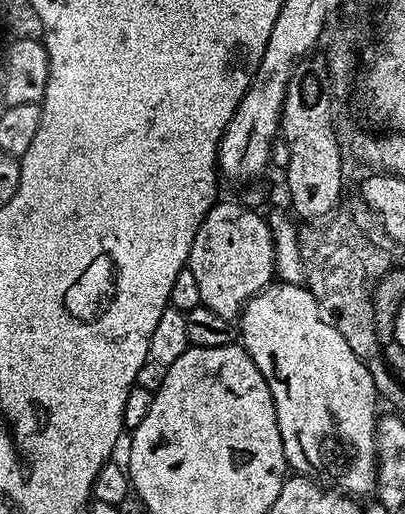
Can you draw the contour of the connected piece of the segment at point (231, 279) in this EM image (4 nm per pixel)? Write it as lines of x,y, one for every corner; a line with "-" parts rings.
218,202
213,205
195,234
195,242
191,242
187,265
191,274
195,274
202,305
231,321
236,321
240,317
241,311
245,309
245,303
252,296
262,292
268,284
274,283
276,270
276,246
273,244
273,232
266,217
252,207
242,204

